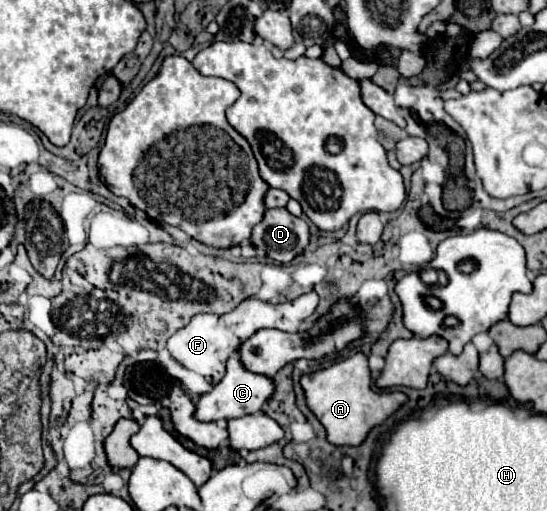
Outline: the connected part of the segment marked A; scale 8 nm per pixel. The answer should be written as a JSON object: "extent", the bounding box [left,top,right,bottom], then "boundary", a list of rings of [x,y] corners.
{"extent":[301,354,407,446],"boundary":[[[365,354],[349,356],[325,370],[303,376],[301,386],[307,394],[307,406],[327,430],[327,440],[335,446],[359,446],[365,442],[371,428],[383,424],[393,412],[407,404],[403,392],[377,392],[373,390],[371,372]]]}

